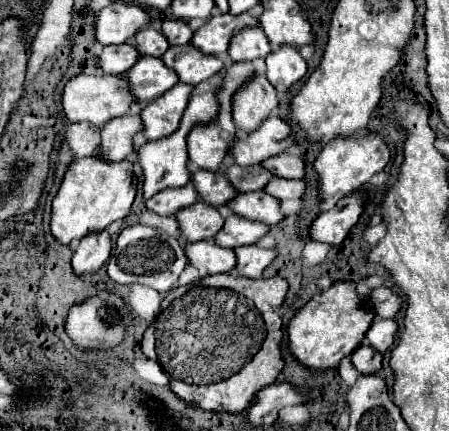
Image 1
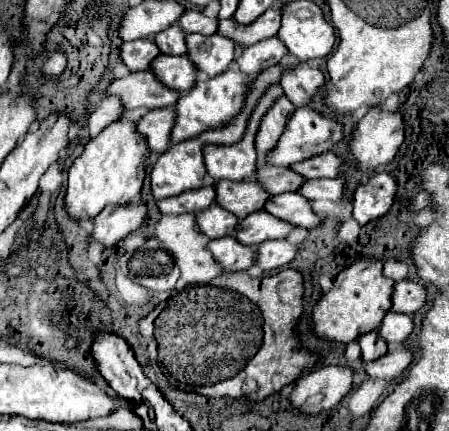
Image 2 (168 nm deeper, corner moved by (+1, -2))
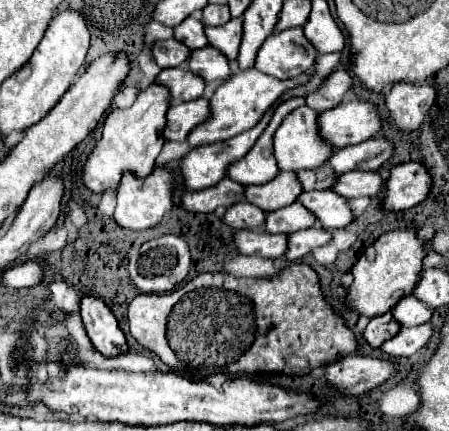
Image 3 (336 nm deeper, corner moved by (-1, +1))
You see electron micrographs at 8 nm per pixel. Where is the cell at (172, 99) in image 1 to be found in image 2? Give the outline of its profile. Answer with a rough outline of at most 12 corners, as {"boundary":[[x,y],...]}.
{"boundary":[[250,77],[198,79],[174,105],[170,141],[220,127],[244,105]]}

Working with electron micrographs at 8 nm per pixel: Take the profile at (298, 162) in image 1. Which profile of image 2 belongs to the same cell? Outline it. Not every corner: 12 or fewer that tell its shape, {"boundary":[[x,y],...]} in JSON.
{"boundary":[[326,151],[290,169],[304,179],[338,177],[342,161]]}

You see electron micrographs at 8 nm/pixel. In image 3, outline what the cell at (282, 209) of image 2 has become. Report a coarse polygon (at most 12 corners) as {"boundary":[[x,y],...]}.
{"boundary":[[330,190],[304,192],[298,202],[322,226],[344,228],[354,220],[350,200]]}

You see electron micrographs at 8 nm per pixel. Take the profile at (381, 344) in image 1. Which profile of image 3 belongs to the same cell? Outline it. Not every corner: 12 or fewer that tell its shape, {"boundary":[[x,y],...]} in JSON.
{"boundary":[[416,296],[402,298],[392,314],[402,326],[418,326],[432,310]]}

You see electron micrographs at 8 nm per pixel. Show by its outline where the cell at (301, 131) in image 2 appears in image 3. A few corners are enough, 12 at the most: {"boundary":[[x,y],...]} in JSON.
{"boundary":[[348,100],[320,114],[322,138],[334,148],[382,130],[378,108]]}

